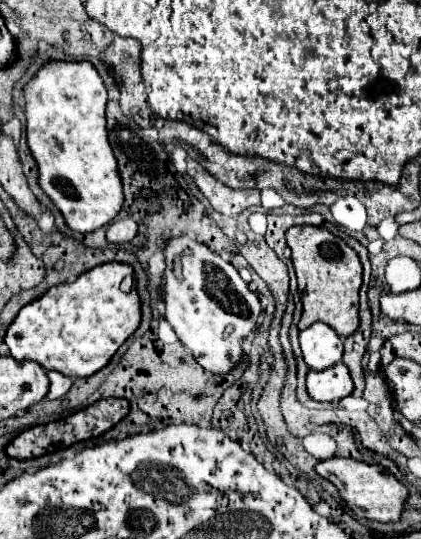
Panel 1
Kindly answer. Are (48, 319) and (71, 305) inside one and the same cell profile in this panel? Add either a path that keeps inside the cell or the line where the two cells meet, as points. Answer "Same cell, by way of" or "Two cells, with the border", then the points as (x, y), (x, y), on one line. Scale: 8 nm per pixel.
Same cell, by way of (55, 323)

